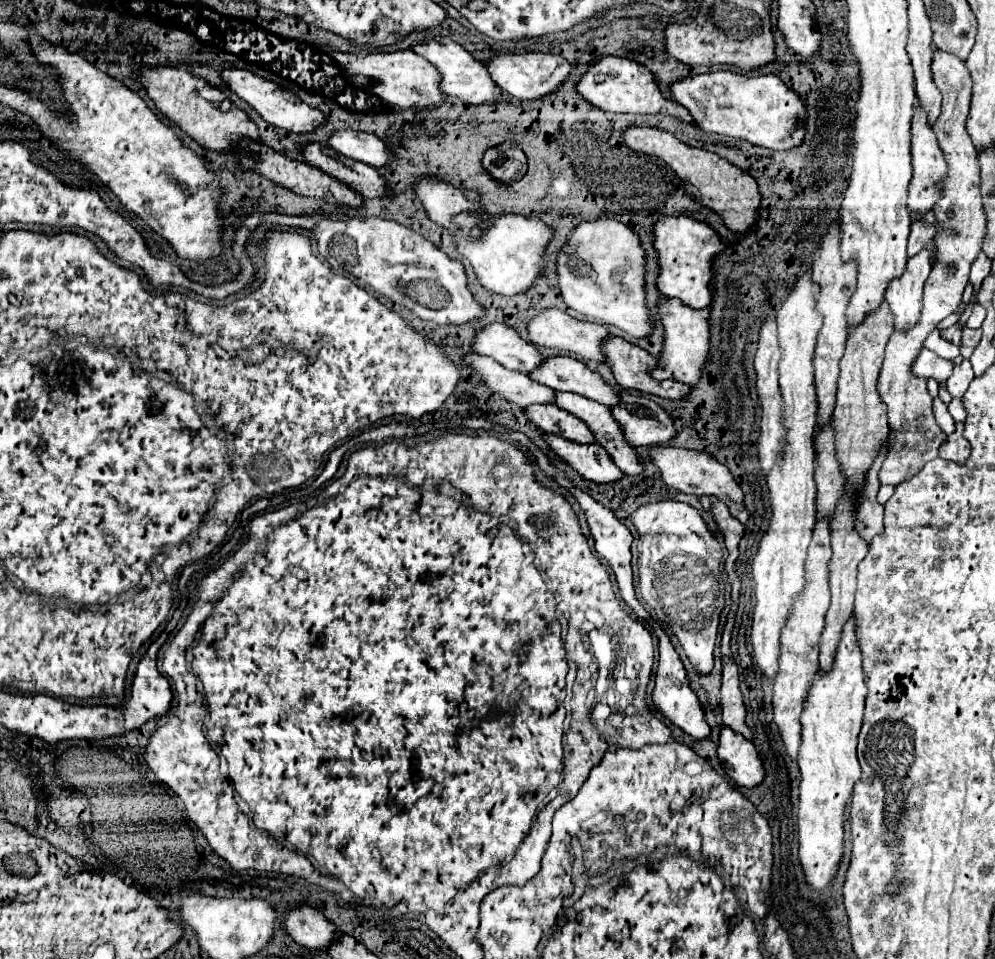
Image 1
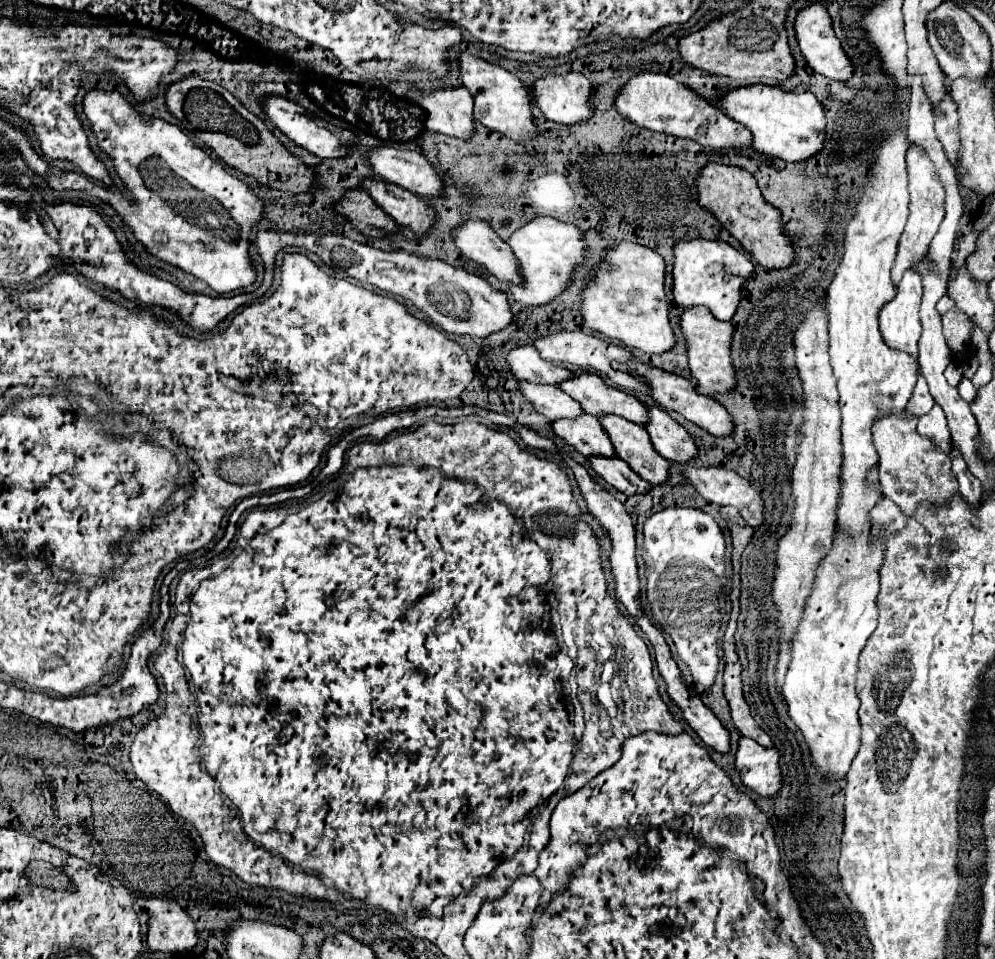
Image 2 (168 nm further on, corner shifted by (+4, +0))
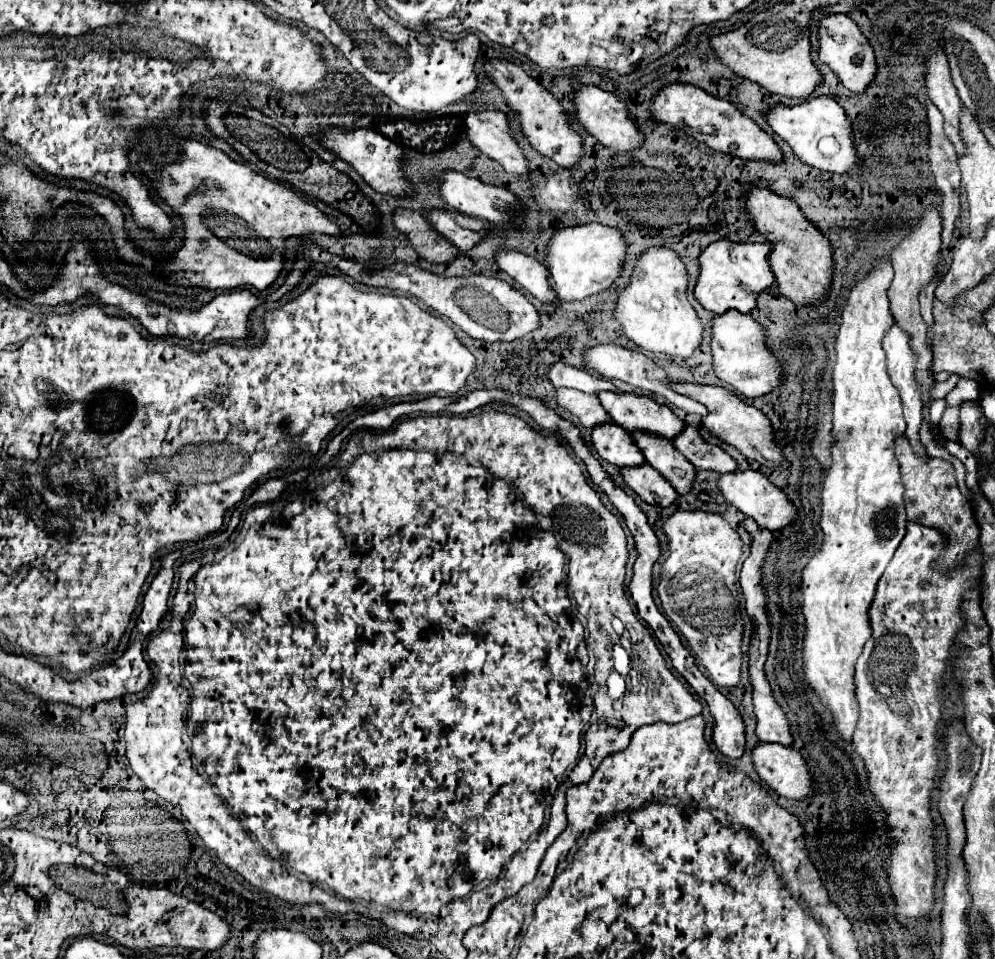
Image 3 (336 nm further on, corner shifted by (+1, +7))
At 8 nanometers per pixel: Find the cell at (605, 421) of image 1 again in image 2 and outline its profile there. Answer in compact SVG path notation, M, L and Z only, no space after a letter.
M601 416L601 424L605 426L619 458L625 460L643 480L651 484L665 484L669 480L671 464L657 454L643 426L631 424L619 416Z

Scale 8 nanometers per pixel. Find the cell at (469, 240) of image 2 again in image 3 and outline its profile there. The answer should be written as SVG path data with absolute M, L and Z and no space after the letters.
M498 249L494 261L502 271L506 271L514 281L518 281L536 299L544 303L548 301L556 303L554 287L550 287L550 281L548 281L548 271L544 269L544 265L540 265L540 261L520 251L510 251L510 249Z

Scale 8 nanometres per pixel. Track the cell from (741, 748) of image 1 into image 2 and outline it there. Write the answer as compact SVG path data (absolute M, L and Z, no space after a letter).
M741 738L739 740L739 750L737 750L737 758L735 758L735 766L737 772L741 774L741 782L757 792L759 796L775 796L781 788L781 768L779 768L779 750L775 748L763 748L761 744L757 744L751 738Z

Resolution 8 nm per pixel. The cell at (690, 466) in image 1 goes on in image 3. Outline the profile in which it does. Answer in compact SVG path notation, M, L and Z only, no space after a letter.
M738 471L738 473L724 473L718 479L718 489L724 495L728 505L734 505L744 515L756 519L756 523L764 529L776 531L790 525L796 519L796 507L788 501L784 491L772 485L760 471Z

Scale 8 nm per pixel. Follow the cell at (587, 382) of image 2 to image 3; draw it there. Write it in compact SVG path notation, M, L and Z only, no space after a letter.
M600 391L596 397L612 421L628 431L644 429L672 439L684 427L684 421L676 417L666 405L660 405L646 395Z

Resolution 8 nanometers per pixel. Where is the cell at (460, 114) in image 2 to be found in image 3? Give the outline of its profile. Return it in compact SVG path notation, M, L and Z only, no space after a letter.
M494 107L484 111L468 111L464 113L464 133L474 147L478 147L484 155L498 161L508 173L528 175L530 169L526 165L524 153L518 143L512 139L506 115Z

